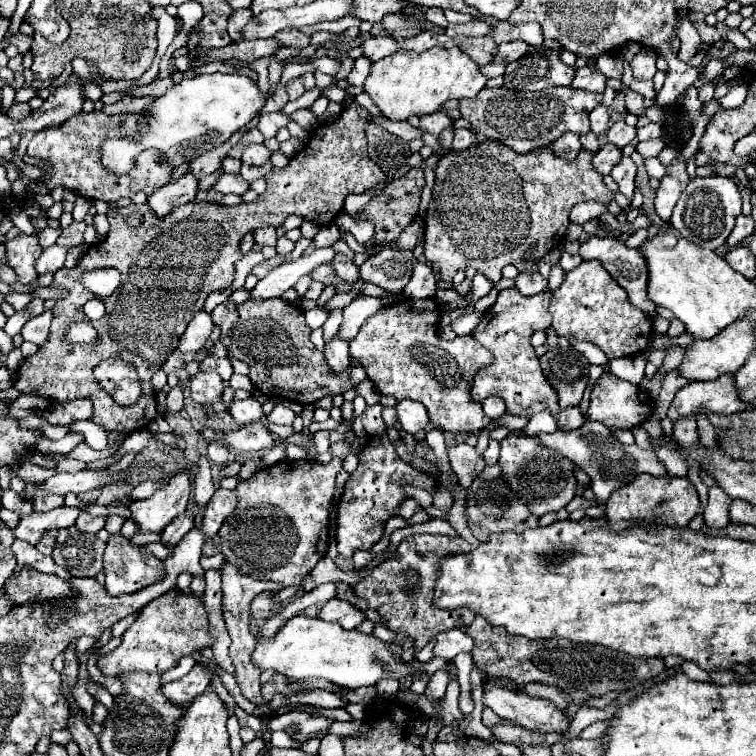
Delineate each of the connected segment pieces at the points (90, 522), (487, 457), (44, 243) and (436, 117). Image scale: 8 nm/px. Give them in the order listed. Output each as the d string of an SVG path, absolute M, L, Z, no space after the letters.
M83 511L75 523L75 527L79 531L85 531L85 533L97 533L99 529L105 527L105 517L93 517L91 513Z
M493 439L489 441L489 447L483 455L483 461L485 461L485 465L495 465L499 461L499 441L493 441Z
M43 229L43 231L39 231L37 233L37 237L39 237L39 243L41 243L41 247L51 247L51 245L55 245L55 241L57 241L57 237L59 237L59 231L61 229Z
M435 111L431 115L423 115L419 121L419 129L427 131L431 135L439 135L443 129L447 129L451 125L453 125L453 121L451 121L451 117L445 115L445 111Z

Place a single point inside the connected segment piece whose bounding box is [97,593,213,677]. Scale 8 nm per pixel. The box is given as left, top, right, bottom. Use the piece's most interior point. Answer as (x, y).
(174, 625)

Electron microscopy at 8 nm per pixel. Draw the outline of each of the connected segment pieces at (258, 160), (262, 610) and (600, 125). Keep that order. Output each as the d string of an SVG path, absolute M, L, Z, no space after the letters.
M249 145L243 151L241 161L249 163L249 165L265 165L271 155L273 155L273 151L269 151L265 145Z
M259 593L253 601L251 601L251 607L249 607L249 613L253 619L257 621L265 621L267 617L273 615L277 603L271 599L271 593Z
M599 105L591 111L591 131L595 135L601 135L607 131L607 123L609 123L609 113L605 105Z

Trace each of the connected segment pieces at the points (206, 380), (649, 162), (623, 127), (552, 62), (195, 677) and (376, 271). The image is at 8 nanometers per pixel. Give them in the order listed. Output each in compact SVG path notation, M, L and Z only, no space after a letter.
M199 371L191 379L191 397L193 401L205 405L205 403L217 403L223 393L223 381L217 373L203 373Z
M657 157L645 159L645 167L647 167L647 173L655 179L661 179L665 175L665 165L661 165L661 161Z
M617 119L611 123L611 127L607 131L607 139L609 139L609 143L615 143L617 147L625 147L625 145L633 143L635 127L629 127L623 119Z
M529 47L527 55L507 65L505 85L515 91L543 91L553 85L571 85L575 67L567 67L559 53L547 47Z
M195 665L185 677L165 683L163 685L163 695L167 695L167 699L179 707L187 707L197 695L201 695L209 683L213 679L213 673L205 667L205 665Z
M383 249L375 257L367 259L359 273L367 283L373 283L389 293L403 293L405 285L411 279L413 261L407 259L403 253L393 249Z

